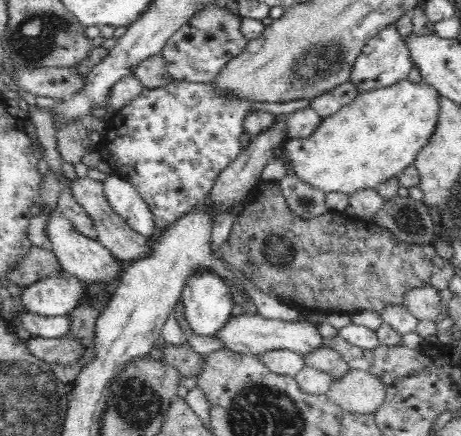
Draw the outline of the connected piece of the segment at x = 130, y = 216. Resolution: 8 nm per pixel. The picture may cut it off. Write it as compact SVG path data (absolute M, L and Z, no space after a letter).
M110 174L104 180L104 194L110 206L128 222L128 226L132 226L132 230L140 232L146 238L152 236L152 232L156 230L154 214L138 194L138 190L132 186L132 182Z

